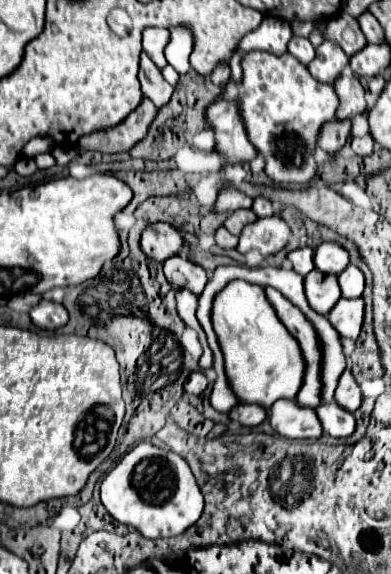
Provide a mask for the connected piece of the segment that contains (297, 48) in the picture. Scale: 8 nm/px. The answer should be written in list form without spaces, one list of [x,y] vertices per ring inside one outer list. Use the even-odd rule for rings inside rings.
[[[293,37],[293,39],[289,41],[289,53],[291,53],[293,57],[297,57],[303,65],[309,65],[309,63],[313,61],[313,57],[315,57],[315,49],[313,49],[313,45],[309,43],[307,37]]]

